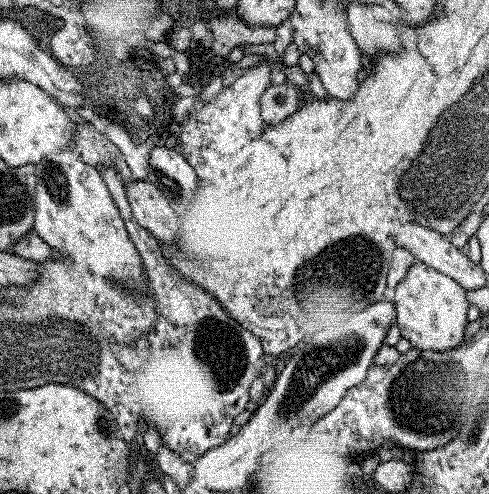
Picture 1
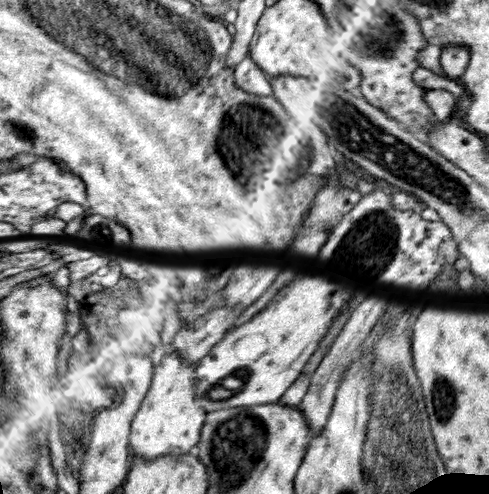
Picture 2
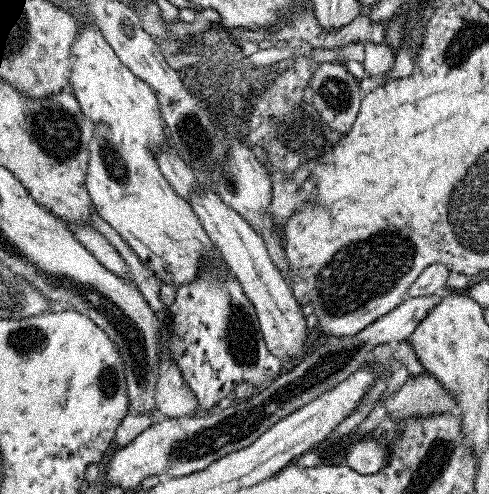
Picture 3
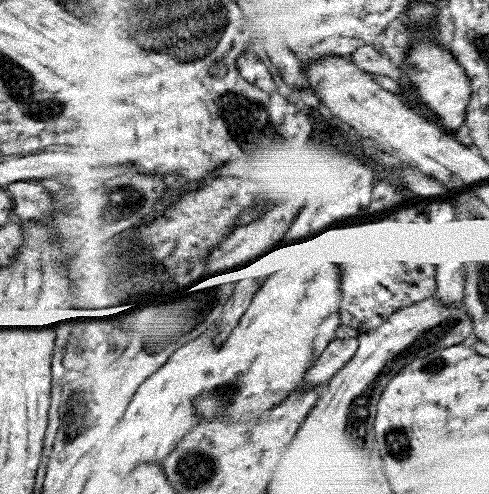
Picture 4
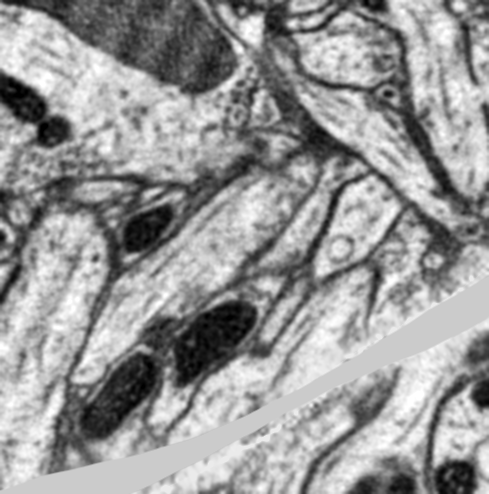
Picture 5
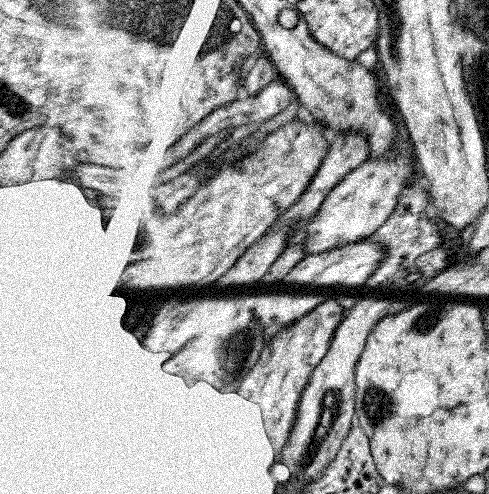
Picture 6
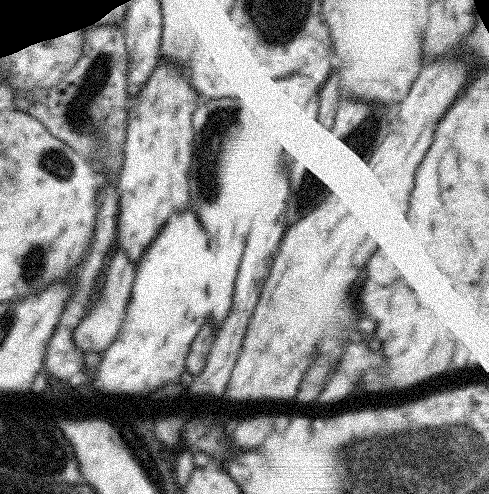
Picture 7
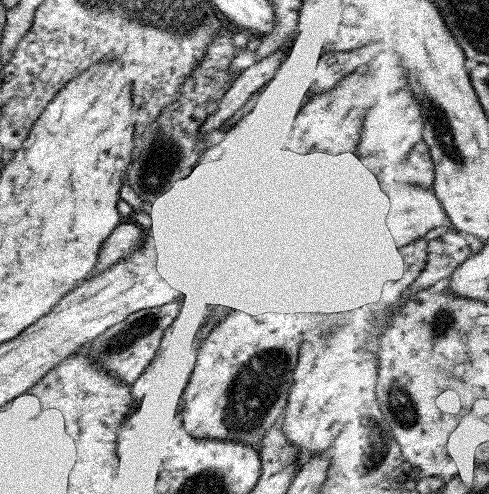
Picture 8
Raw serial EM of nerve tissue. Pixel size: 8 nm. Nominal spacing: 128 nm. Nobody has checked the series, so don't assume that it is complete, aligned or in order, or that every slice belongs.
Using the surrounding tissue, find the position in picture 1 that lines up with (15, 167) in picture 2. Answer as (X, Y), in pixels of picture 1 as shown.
(359, 28)

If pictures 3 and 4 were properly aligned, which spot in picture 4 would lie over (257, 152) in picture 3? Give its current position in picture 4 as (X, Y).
(187, 274)

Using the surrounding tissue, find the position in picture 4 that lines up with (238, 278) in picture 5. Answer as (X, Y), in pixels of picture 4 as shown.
(226, 252)

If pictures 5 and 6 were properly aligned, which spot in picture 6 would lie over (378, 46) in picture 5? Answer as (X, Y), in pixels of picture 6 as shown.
(365, 13)

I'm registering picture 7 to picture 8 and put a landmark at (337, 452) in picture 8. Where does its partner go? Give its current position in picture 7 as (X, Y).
(122, 126)

